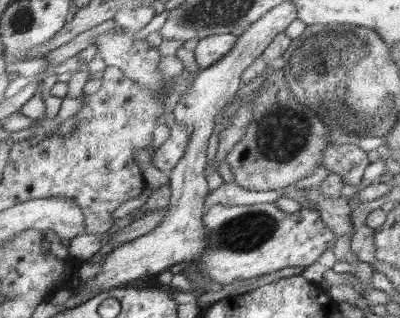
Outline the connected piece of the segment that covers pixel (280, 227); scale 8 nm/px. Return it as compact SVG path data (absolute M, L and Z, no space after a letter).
M274 203L244 205L209 206L203 215L204 225L208 229L208 249L202 252L198 269L204 276L222 286L230 285L241 279L260 278L266 273L280 271L284 267L308 267L319 259L320 255L333 247L336 239L334 232L322 221L318 210L302 208L296 213L286 214Z

